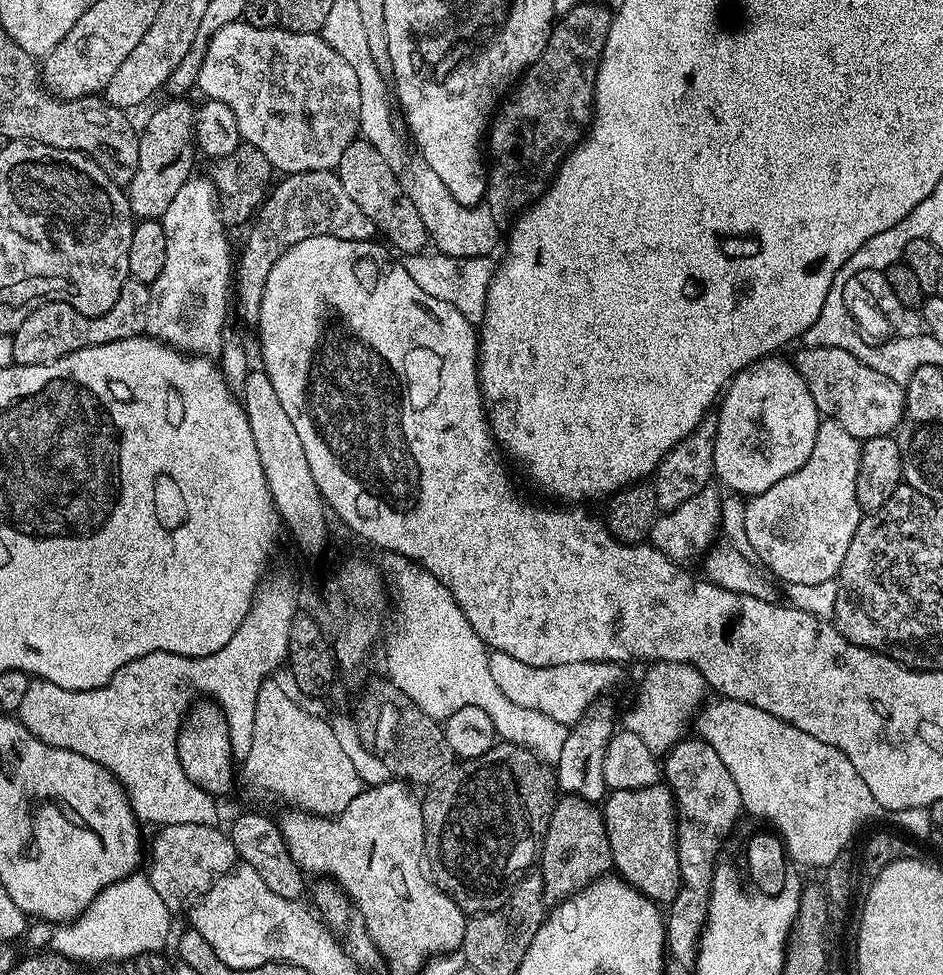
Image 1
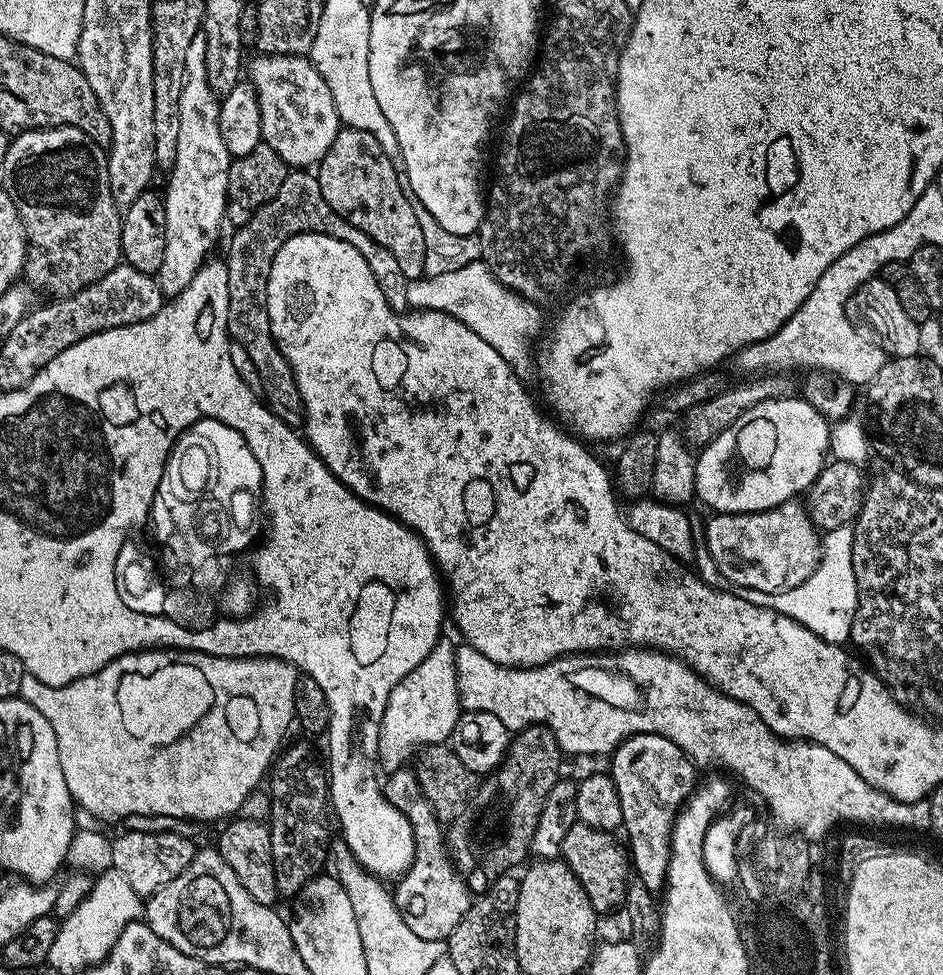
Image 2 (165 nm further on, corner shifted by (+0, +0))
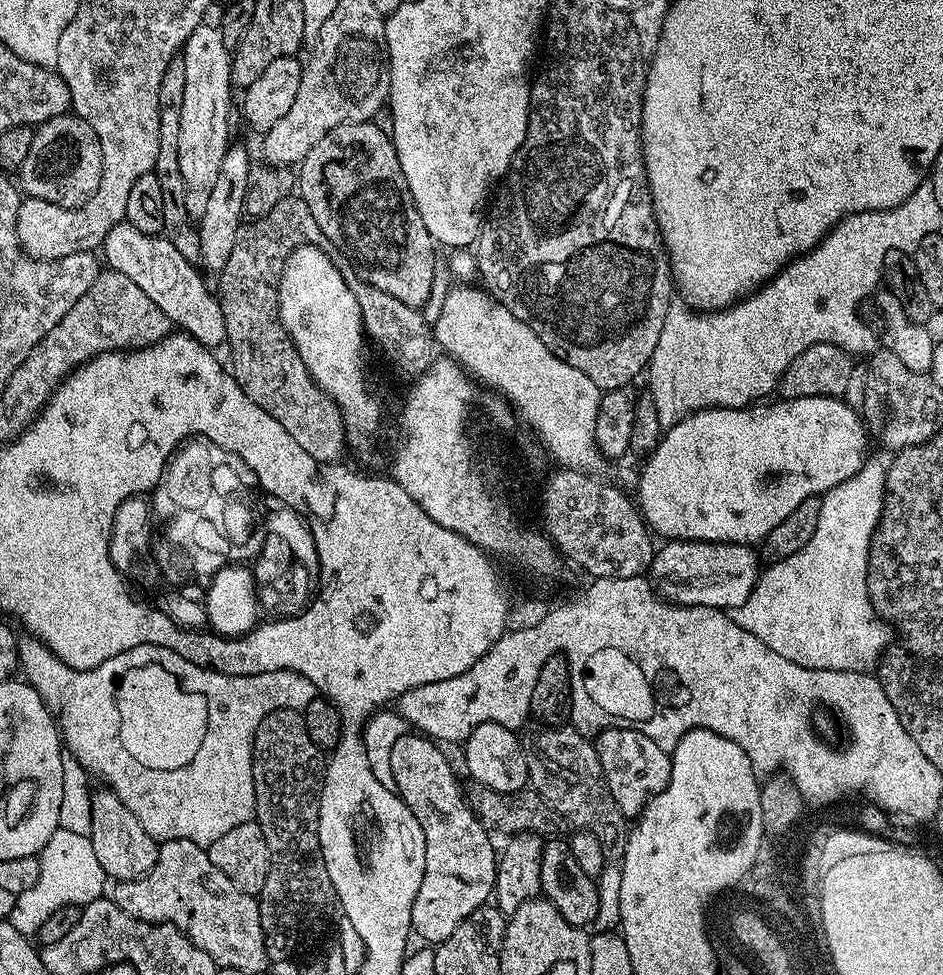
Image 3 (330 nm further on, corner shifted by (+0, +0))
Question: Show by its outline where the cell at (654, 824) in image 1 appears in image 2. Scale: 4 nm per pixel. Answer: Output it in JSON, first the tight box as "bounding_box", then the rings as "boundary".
{"bounding_box":[562,822,630,914],"boundary":[[[577,822],[566,834],[566,842],[562,849],[562,859],[569,864],[590,902],[598,914],[612,912],[616,907],[623,905],[626,900],[626,885],[630,877],[630,856],[625,845],[615,840],[616,836],[602,829],[594,829],[591,826]]]}

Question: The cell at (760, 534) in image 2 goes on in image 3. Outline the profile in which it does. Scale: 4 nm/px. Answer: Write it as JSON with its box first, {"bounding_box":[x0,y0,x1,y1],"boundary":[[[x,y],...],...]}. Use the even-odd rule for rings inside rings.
{"bounding_box":[651,540,761,608],"boundary":[[[668,540],[661,544],[664,545],[659,545],[652,558],[651,577],[660,582],[658,592],[663,599],[683,607],[737,608],[750,598],[760,578],[761,557],[755,547],[747,544],[711,544],[701,540]],[[676,584],[684,588],[676,588]]]}

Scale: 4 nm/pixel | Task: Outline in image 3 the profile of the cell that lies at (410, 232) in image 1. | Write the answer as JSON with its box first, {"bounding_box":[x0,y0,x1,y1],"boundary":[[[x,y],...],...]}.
{"bounding_box":[298,122,438,309],"boundary":[[[369,122],[340,124],[327,132],[298,165],[298,195],[306,202],[310,214],[314,214],[321,237],[345,248],[364,267],[364,276],[368,279],[365,281],[371,287],[394,294],[394,298],[398,298],[398,302],[406,302],[406,306],[423,309],[430,298],[434,270],[438,267],[438,248],[430,230],[426,230],[426,222],[422,222],[422,214],[418,214],[418,206],[414,206],[396,147],[385,129],[383,132],[376,122]]]}

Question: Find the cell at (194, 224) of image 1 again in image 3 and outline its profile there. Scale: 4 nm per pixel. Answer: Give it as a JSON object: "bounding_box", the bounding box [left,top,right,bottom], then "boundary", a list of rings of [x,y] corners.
{"bounding_box":[178,22,232,222],"boundary":[[[205,22],[197,26],[186,38],[182,49],[186,90],[182,90],[182,122],[178,126],[178,166],[182,166],[182,179],[186,182],[186,210],[194,222],[206,211],[206,201],[218,174],[222,170],[222,158],[226,154],[228,115],[232,112],[232,52],[222,42],[222,34],[215,23]]]}

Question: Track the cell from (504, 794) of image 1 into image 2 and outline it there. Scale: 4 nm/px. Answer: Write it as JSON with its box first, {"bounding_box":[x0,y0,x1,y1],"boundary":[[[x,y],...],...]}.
{"bounding_box":[446,724,562,893],"boundary":[[[532,724],[529,728],[515,733],[508,745],[504,763],[479,781],[474,795],[468,801],[466,810],[462,810],[459,818],[447,825],[446,843],[452,863],[456,865],[457,872],[467,880],[469,889],[473,893],[487,892],[493,880],[516,870],[512,868],[518,867],[519,869],[529,859],[532,839],[534,832],[538,830],[542,808],[546,806],[546,798],[550,790],[562,776],[560,759],[562,759],[562,753],[556,744],[556,735],[546,725]]]}

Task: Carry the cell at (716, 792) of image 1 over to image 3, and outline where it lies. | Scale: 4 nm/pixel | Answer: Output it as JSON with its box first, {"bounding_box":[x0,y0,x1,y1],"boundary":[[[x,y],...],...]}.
{"bounding_box":[594,728,672,817],"boundary":[[[605,728],[595,737],[594,743],[606,774],[606,786],[610,786],[610,794],[614,794],[614,802],[618,802],[624,816],[639,817],[642,800],[636,796],[657,796],[668,785],[672,773],[671,755],[638,728]]]}

